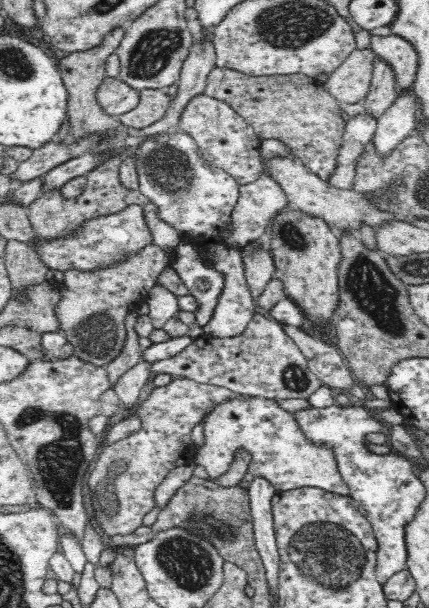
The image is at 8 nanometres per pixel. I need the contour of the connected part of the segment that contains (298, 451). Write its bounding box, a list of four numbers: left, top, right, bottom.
[193,395,350,496]

